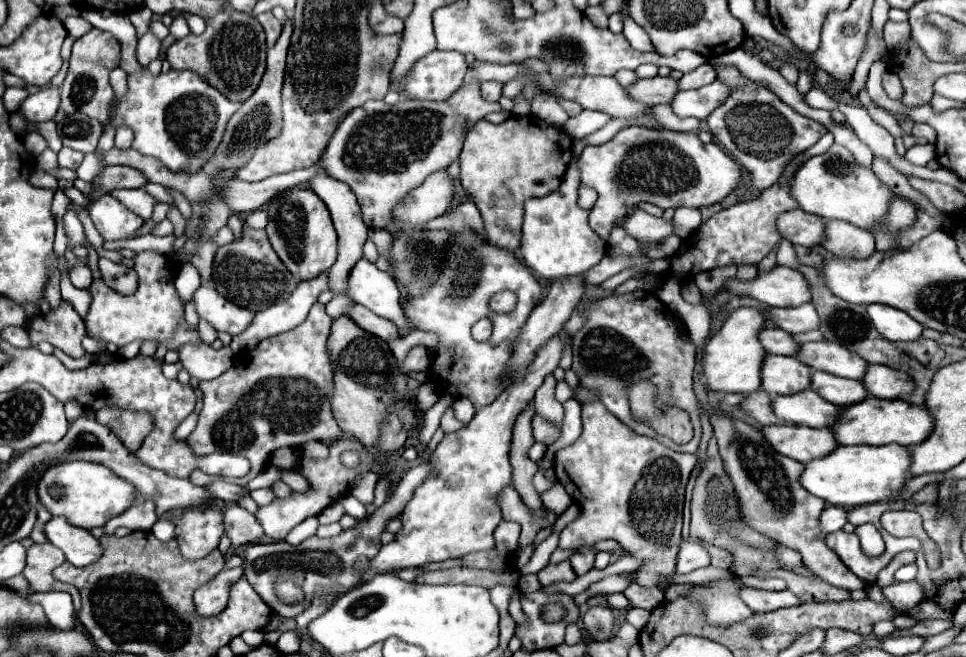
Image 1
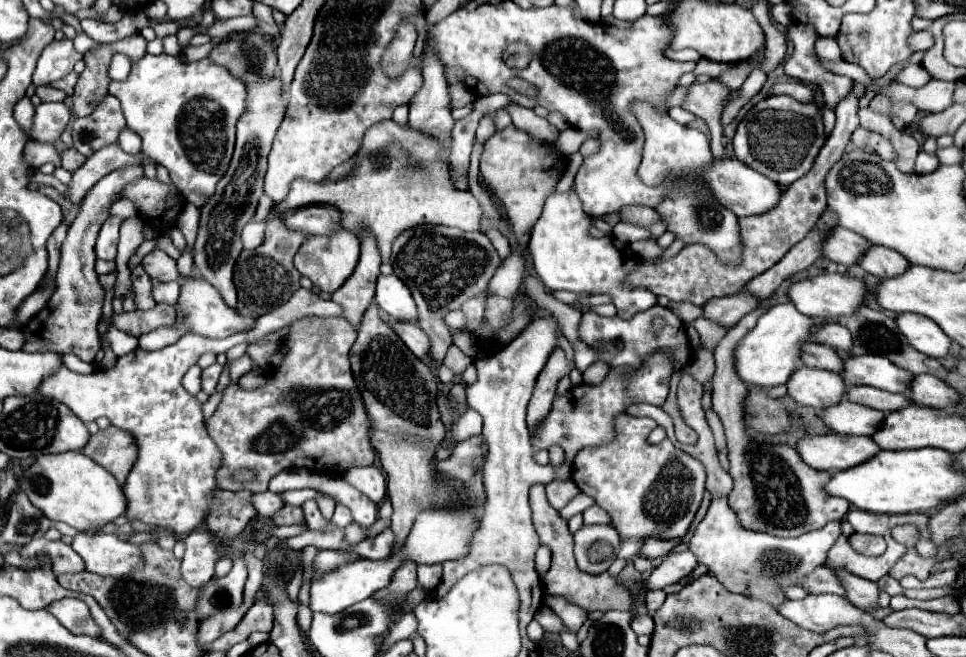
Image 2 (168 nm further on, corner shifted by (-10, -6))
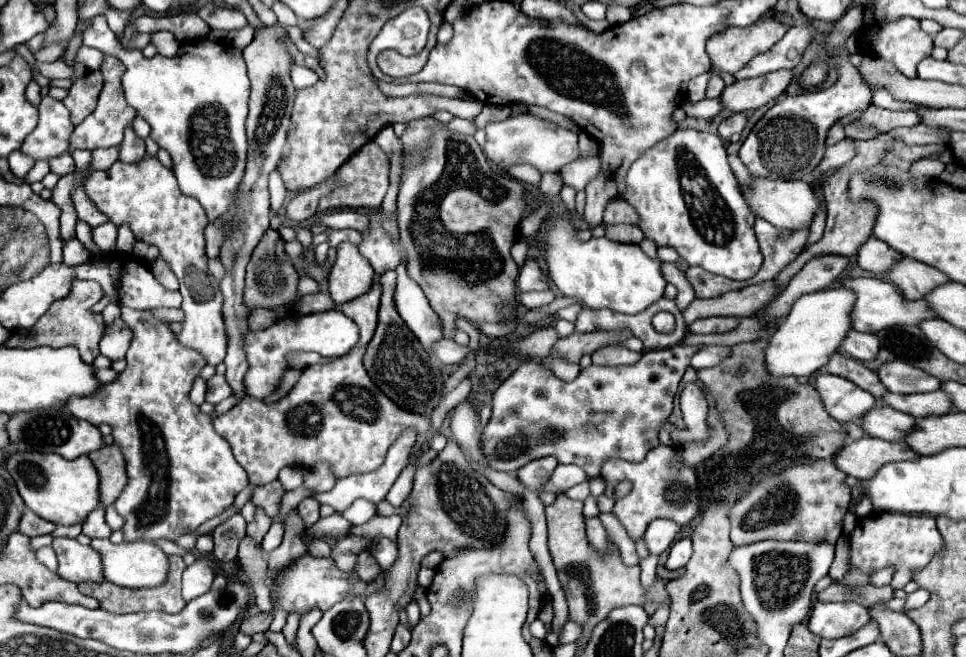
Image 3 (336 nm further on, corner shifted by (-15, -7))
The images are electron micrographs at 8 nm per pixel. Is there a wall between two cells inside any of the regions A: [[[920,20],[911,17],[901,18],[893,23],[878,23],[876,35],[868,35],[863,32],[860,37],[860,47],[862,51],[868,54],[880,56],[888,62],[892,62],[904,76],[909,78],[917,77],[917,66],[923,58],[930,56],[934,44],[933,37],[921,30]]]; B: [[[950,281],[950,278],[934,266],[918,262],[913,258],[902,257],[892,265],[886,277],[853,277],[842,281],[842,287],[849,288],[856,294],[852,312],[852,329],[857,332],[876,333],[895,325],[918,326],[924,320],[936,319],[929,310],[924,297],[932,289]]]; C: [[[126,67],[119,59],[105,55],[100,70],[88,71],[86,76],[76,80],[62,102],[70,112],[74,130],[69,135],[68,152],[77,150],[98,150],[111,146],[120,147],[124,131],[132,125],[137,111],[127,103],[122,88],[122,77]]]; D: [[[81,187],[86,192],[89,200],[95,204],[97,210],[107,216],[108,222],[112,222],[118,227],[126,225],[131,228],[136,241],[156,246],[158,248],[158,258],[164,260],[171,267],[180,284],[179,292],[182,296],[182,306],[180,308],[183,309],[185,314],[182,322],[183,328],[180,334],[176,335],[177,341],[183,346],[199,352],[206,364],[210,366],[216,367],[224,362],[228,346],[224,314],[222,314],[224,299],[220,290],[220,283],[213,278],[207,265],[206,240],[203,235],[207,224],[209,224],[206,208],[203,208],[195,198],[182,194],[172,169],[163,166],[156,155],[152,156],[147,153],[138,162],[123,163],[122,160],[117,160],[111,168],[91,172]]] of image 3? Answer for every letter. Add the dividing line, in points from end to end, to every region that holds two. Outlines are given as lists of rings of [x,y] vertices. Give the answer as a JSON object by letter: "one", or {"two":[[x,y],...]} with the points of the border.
{"A":"one","B":{"two":[[886,276],[905,297],[911,300],[923,299]]},"C":{"two":[[100,70],[103,82],[98,94],[97,103],[94,109],[74,126]]},"D":"one"}

